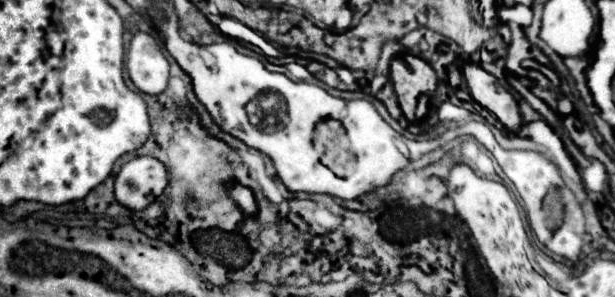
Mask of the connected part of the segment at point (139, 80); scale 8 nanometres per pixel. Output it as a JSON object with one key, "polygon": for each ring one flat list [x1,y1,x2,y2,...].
{"polygon":[[136,32,128,52,128,76,134,86,144,94,160,94,168,84,168,60,162,54,158,42,146,34]]}

